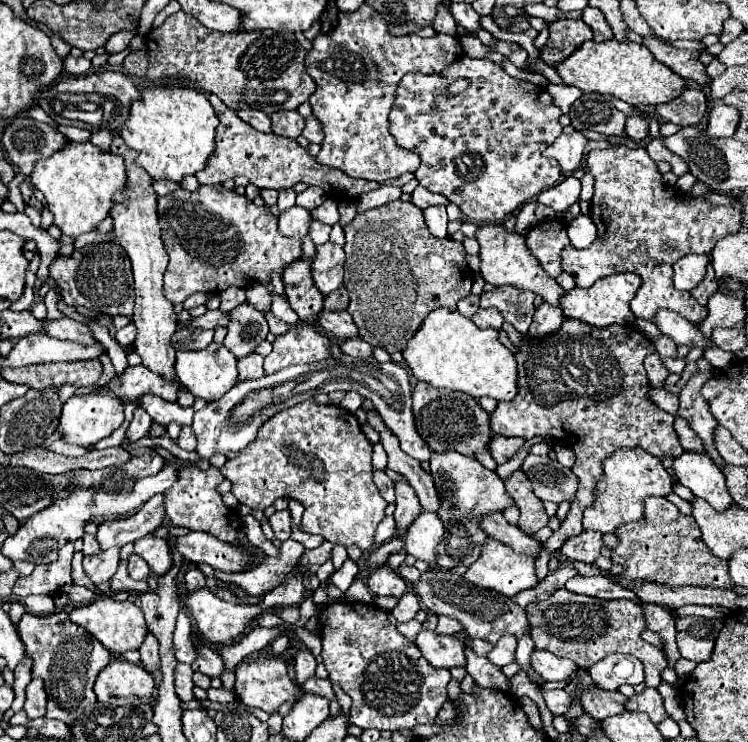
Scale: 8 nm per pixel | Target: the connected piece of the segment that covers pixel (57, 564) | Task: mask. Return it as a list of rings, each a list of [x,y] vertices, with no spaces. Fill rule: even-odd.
[[[67,542],[59,550],[59,558],[51,564],[35,566],[33,574],[27,578],[19,578],[13,586],[13,594],[17,598],[25,598],[29,594],[45,594],[45,596],[59,596],[61,588],[73,584],[71,578],[71,558],[73,558],[73,542]]]

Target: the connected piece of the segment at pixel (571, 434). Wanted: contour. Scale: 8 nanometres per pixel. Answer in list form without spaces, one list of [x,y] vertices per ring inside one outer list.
[[[565,318],[561,328],[545,338],[533,338],[523,340],[519,346],[517,358],[517,370],[519,370],[519,392],[513,402],[499,402],[497,410],[491,414],[491,430],[499,436],[519,436],[525,440],[531,440],[533,436],[551,438],[555,442],[563,442],[567,438],[567,446],[575,452],[577,460],[573,464],[573,472],[579,478],[579,492],[575,502],[571,504],[571,510],[567,518],[561,522],[561,528],[553,532],[553,536],[545,542],[549,554],[563,546],[565,538],[581,534],[581,516],[585,506],[591,506],[595,502],[595,486],[599,484],[599,478],[603,476],[603,458],[609,458],[619,448],[643,448],[645,452],[659,456],[661,460],[665,456],[677,458],[683,454],[683,448],[679,444],[679,438],[673,430],[673,416],[659,410],[649,400],[649,380],[647,372],[643,368],[643,360],[647,354],[653,354],[655,346],[649,338],[645,338],[635,326],[607,326],[607,328],[595,328],[591,324],[585,324],[575,318]]]

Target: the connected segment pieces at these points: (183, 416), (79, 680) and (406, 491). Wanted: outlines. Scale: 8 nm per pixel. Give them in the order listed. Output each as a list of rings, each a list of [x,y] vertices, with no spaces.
[[[143,396],[141,398],[141,406],[145,408],[145,412],[159,424],[169,426],[171,422],[177,422],[181,426],[191,426],[191,418],[193,418],[193,408],[183,408],[177,402],[167,402],[159,396]]]
[[[25,612],[15,628],[27,648],[29,658],[33,660],[33,676],[45,682],[49,700],[45,716],[63,720],[71,726],[71,722],[75,722],[75,718],[79,718],[83,712],[85,704],[93,704],[97,700],[93,684],[97,674],[111,662],[109,650],[91,634],[87,634],[87,630],[75,626],[67,612],[55,612],[49,616],[35,616]]]
[[[395,482],[395,494],[397,494],[397,502],[395,502],[395,524],[397,524],[397,536],[403,536],[405,530],[413,524],[413,520],[423,512],[423,508],[419,506],[417,494],[415,490],[407,484],[407,482]]]

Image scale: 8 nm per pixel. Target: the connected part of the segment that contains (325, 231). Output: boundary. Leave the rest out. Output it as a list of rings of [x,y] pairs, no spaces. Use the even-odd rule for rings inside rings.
[[[317,220],[311,222],[309,236],[311,236],[311,240],[315,242],[315,246],[321,246],[323,242],[329,242],[329,232],[331,232],[331,226],[327,226],[327,224],[323,224],[323,222],[317,222]]]

